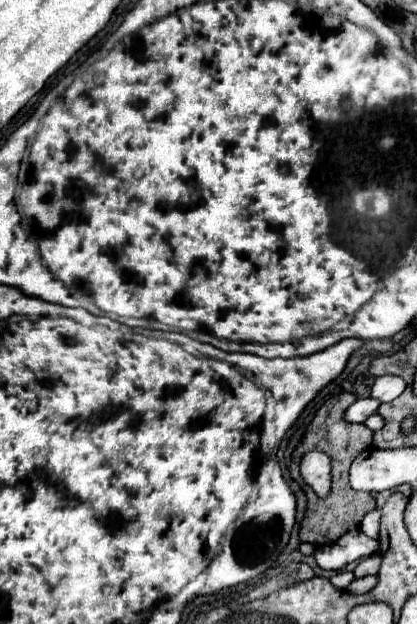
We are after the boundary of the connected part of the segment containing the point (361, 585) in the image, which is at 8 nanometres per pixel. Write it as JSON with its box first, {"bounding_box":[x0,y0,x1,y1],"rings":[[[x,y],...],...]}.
{"bounding_box":[348,576,376,594],"rings":[[[374,576],[358,578],[358,580],[354,580],[354,582],[348,586],[348,592],[352,592],[352,594],[364,594],[364,592],[370,590],[370,584],[376,584],[376,578],[374,578]]]}

